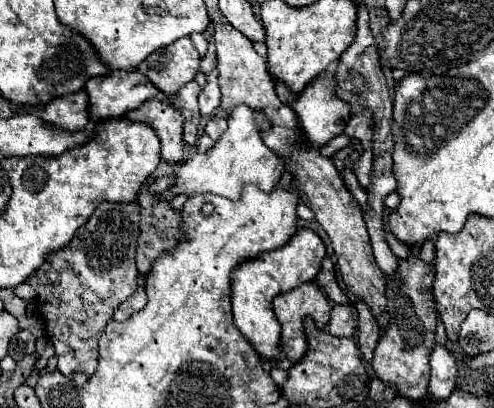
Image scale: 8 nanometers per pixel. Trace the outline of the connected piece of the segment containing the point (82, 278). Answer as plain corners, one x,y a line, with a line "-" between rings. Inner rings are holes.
102,203
70,245
48,253
40,269
26,281
38,291
38,315
54,343
58,371
82,387
98,365
98,339
114,311
136,291
134,263
140,223
138,203

